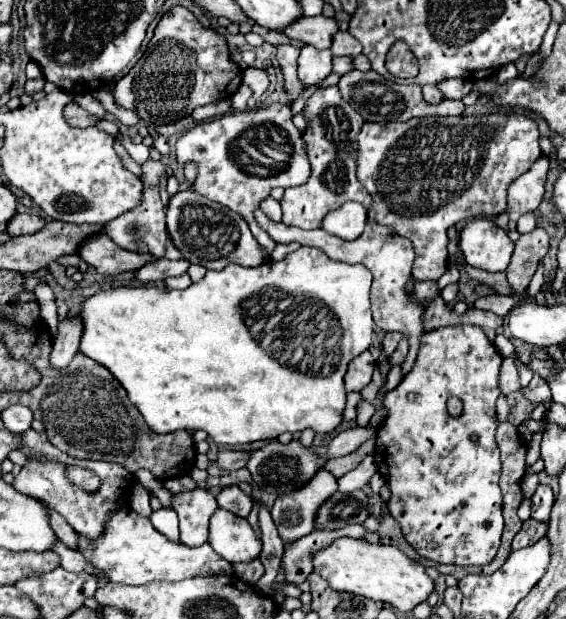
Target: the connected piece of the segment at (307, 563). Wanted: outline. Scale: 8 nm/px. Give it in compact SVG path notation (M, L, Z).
M347 526L341 530L333 530L333 532L321 532L321 530L313 530L311 534L303 536L301 540L297 540L295 544L291 544L291 548L285 548L283 554L283 564L285 564L285 578L291 584L301 584L309 572L313 572L313 556L327 548L333 540L349 536L349 538L361 538L367 530L363 526Z

